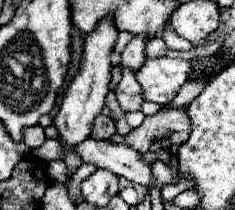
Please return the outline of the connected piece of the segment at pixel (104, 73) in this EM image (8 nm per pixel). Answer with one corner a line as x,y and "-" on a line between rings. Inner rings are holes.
104,19
96,31
88,33
86,35
86,43
84,43
84,57
82,57
82,67
80,67
80,73
72,79
66,95
64,95
64,101
60,105
60,111
58,115
54,117
54,125
56,129
60,131
60,143
62,147
66,147
66,155
62,157
62,161
66,163
66,169
68,169
68,179
72,179
72,175
76,173
76,169
82,165
82,161
78,159
74,147
82,141
86,141
92,133
92,123
94,123
94,117
102,111
104,107
104,99
106,99
106,93
108,93
108,85
110,85
110,61
112,61
112,49
114,49
114,43
116,43
116,37
118,37
118,31
112,27
112,23
108,19

